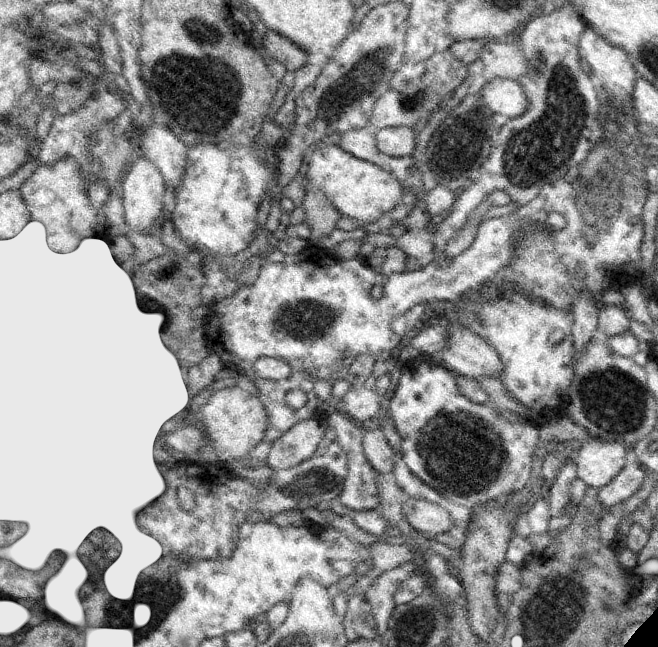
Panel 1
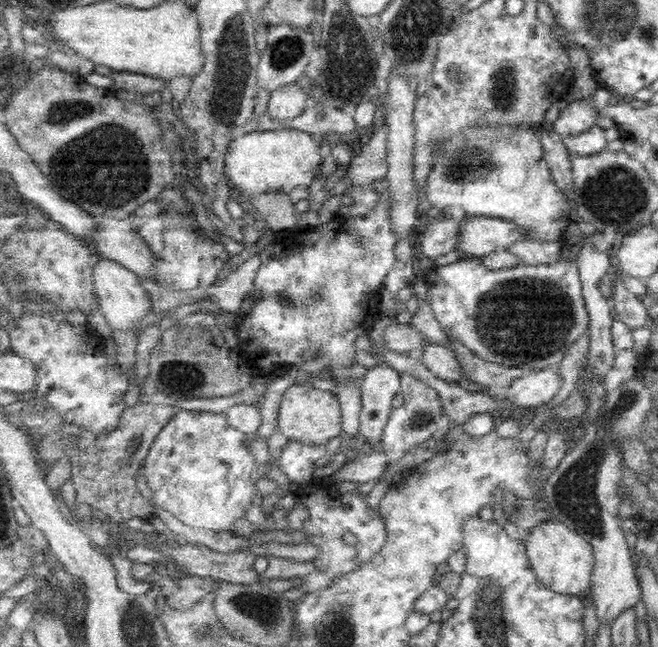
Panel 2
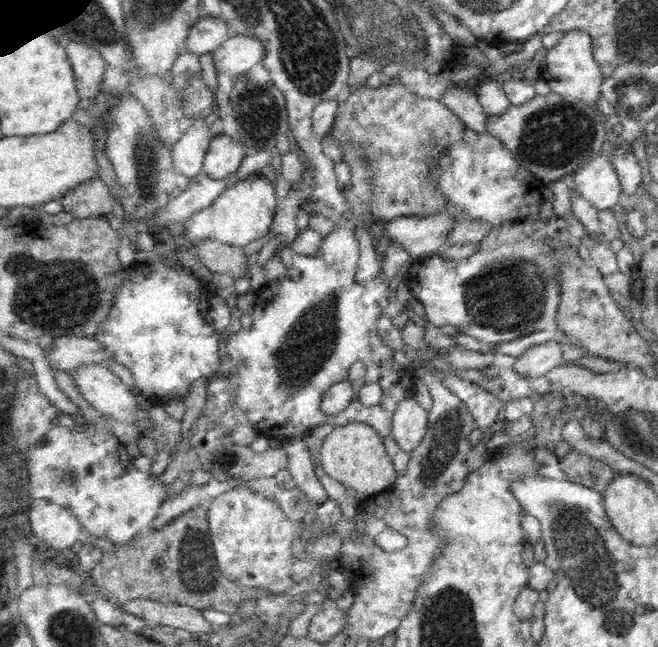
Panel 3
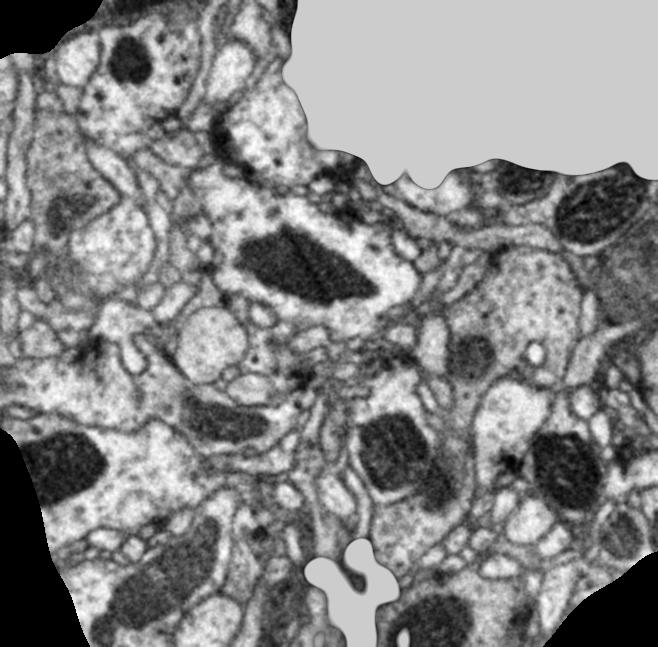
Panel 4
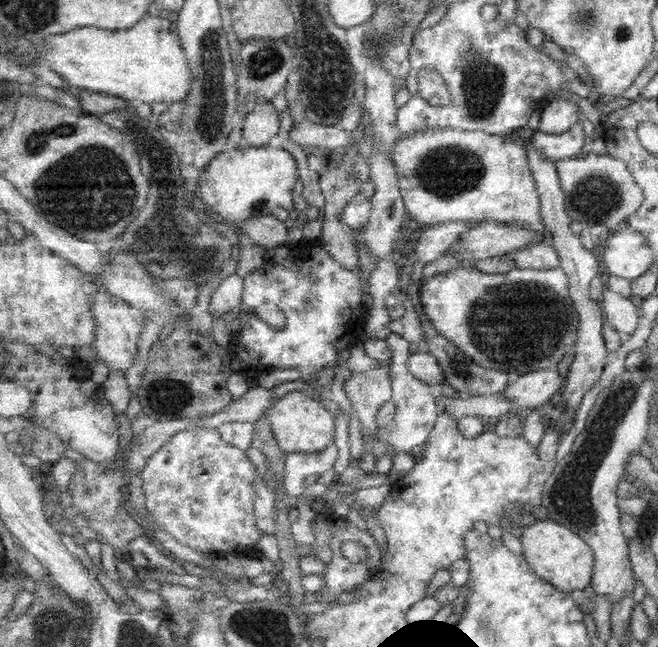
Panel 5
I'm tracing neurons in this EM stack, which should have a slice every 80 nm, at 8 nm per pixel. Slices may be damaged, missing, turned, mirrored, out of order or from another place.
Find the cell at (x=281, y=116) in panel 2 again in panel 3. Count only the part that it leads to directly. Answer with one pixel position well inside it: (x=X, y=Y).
(x=227, y=154)

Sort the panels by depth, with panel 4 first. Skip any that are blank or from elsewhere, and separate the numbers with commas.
4, 3, 1, 2, 5

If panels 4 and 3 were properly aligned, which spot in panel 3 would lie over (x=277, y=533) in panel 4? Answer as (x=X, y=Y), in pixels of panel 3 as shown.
(x=556, y=431)

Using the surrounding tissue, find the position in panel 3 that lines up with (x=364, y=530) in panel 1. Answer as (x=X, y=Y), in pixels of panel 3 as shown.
(x=518, y=415)

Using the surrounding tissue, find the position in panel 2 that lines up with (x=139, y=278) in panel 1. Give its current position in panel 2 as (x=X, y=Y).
(x=153, y=353)

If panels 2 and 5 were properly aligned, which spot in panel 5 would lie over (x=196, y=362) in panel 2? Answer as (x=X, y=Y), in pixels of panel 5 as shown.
(x=187, y=381)

